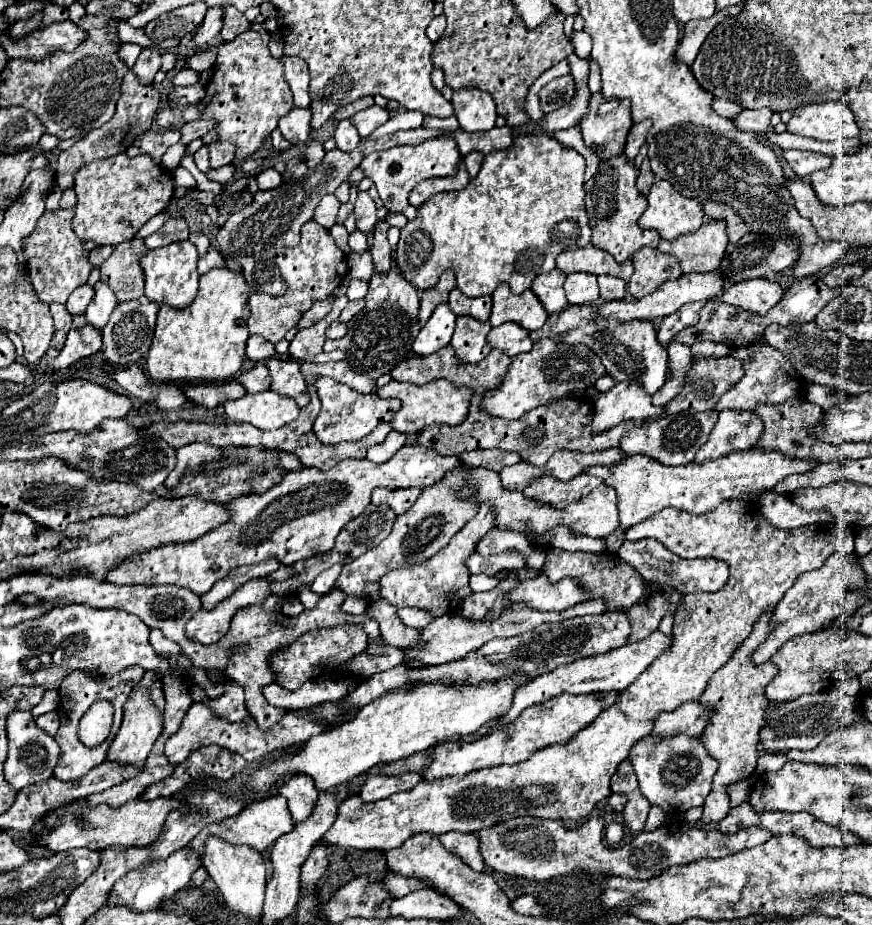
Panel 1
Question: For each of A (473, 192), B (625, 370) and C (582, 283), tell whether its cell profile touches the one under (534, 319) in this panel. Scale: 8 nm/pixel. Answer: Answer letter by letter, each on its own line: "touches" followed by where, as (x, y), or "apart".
A: touches (510, 289)
B: touches (542, 326)
C: apart

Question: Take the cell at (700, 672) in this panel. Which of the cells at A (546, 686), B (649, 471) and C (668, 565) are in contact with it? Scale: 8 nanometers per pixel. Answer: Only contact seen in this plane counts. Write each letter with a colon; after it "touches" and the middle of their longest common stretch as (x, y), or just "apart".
A: touches (649, 665)
B: touches (691, 513)
C: touches (689, 558)

